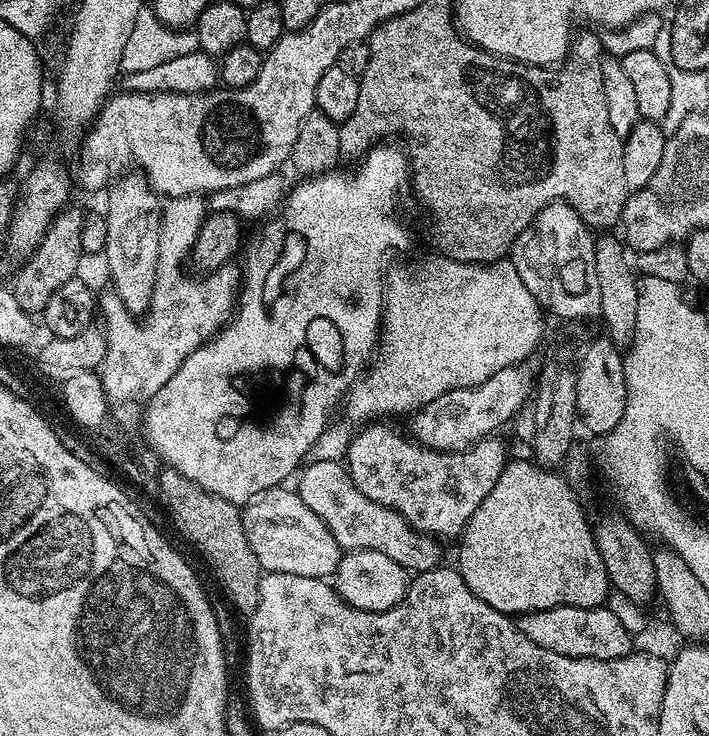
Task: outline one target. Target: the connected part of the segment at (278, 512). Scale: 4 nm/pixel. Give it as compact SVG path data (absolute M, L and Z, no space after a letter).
M269 490L255 502L247 505L244 535L248 538L248 546L252 549L253 557L258 558L258 564L260 560L261 566L265 568L263 571L268 574L285 572L295 574L295 576L331 577L338 568L342 557L340 544L328 533L323 521L304 504L295 491L280 491L284 490Z

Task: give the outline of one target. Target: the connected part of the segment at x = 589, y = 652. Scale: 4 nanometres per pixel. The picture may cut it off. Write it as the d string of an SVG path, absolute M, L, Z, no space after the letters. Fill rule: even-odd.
M559 604L557 608L538 608L525 612L519 620L518 631L521 636L563 656L625 657L634 648L633 637L608 606L575 608L572 605Z

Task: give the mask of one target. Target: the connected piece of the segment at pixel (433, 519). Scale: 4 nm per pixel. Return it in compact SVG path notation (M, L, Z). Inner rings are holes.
M376 422L356 432L349 442L346 455L347 477L351 485L368 499L382 507L396 511L409 528L429 537L459 537L468 525L468 519L478 510L478 506L494 490L506 463L504 444L498 438L485 438L477 441L467 451L441 452L424 447L403 432L387 428L386 423Z

